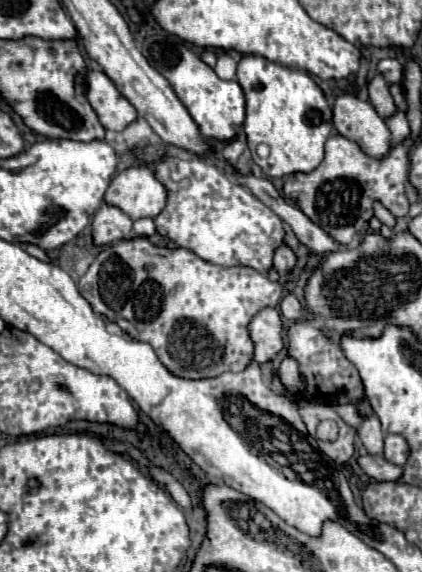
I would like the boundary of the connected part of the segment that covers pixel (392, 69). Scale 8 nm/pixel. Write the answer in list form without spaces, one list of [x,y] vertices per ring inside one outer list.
[[[382,59],[382,61],[378,63],[378,71],[384,75],[386,81],[388,81],[388,77],[390,77],[388,85],[400,83],[400,81],[402,81],[402,73],[404,73],[402,65],[398,63],[398,59]]]

